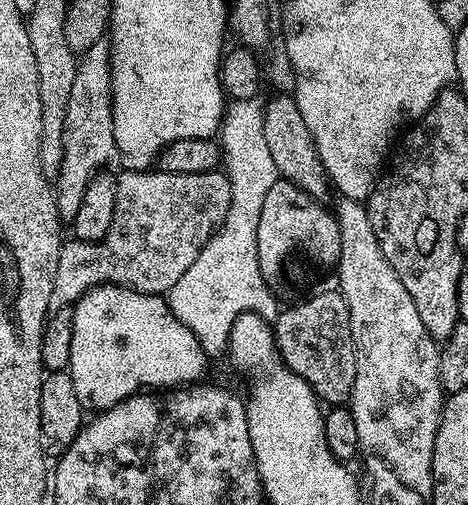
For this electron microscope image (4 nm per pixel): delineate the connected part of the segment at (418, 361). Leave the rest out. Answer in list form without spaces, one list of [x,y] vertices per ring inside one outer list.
[[[338,197],[336,201],[335,213],[341,247],[335,273],[341,281],[341,295],[347,300],[351,312],[351,336],[355,340],[357,357],[355,388],[349,397],[347,409],[355,416],[361,450],[374,454],[374,459],[384,462],[397,475],[432,475],[435,436],[439,432],[441,409],[445,407],[447,397],[447,391],[441,385],[441,355],[438,343],[429,335],[427,328],[423,328],[423,320],[419,320],[419,308],[415,308],[411,292],[403,288],[403,280],[399,280],[387,256],[383,256],[383,248],[379,248],[375,228],[371,228],[366,203],[343,197]]]

